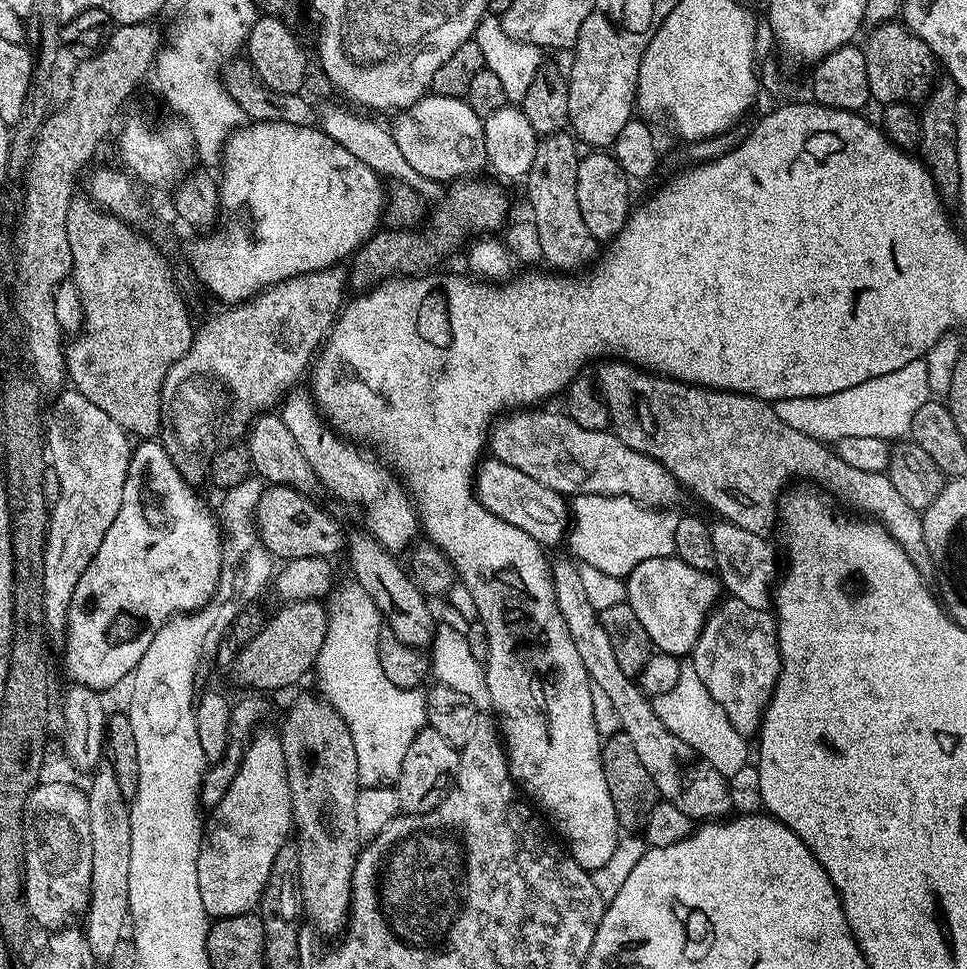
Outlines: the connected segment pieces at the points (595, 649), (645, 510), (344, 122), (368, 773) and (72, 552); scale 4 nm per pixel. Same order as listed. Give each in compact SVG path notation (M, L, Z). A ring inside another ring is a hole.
M571 559L568 560L560 560L557 564L555 561L551 565L558 610L568 627L568 635L574 642L576 656L582 658L582 666L586 666L588 679L593 684L602 686L610 702L614 702L620 731L626 734L626 738L630 738L630 742L634 742L638 762L646 766L646 774L650 774L659 799L673 803L693 822L708 822L727 817L732 812L728 777L718 774L718 770L714 770L709 764L691 764L680 757L691 757L692 747L682 742L678 734L674 734L664 725L664 720L658 718L652 708L652 700L644 695L639 683L625 674L622 666L618 666L618 658L614 658L614 646L610 646L610 638L607 637L606 630L602 630L598 611L586 600L582 579L579 578L580 569Z
M577 496L570 504L570 531L567 533L566 544L572 547L571 555L581 565L594 567L602 574L627 578L634 566L638 566L638 562L646 562L646 558L673 555L674 529L680 521L680 516L674 513L663 508L649 508L647 504L640 504L629 496Z
M321 111L318 116L318 127L330 138L334 138L334 142L338 142L338 146L350 150L350 154L354 154L354 158L366 162L366 166L370 166L370 170L374 170L377 176L381 178L389 176L387 178L389 181L410 186L426 202L436 199L439 201L442 196L441 181L422 178L422 174L418 174L414 170L414 166L410 166L410 162L406 162L402 150L398 150L398 142L393 138L392 129L387 123L379 124L378 121L371 120L371 118L376 119L371 115L360 115L364 116L351 116L348 112Z
M344 672L344 680L340 676L332 676L332 697L328 700L336 700L340 704L337 711L342 717L348 730L350 738L354 740L354 754L358 756L358 774L364 782L395 782L402 770L402 758L406 758L406 749L410 742L421 732L428 723L428 698L420 688L399 688L394 686L386 678L386 674L376 676L348 676Z
M67 391L57 398L52 413L47 413L44 434L46 460L60 487L50 508L42 574L44 626L49 633L56 634L63 633L68 626L68 603L74 586L78 586L78 578L82 578L94 554L98 554L106 530L110 530L114 518L118 518L122 486L126 486L133 449L128 433L120 429L110 414L98 410L81 392Z

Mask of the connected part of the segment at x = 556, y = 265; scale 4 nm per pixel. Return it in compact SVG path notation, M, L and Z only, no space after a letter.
M567 131L543 137L526 177L528 204L532 207L530 219L538 228L539 245L542 246L541 261L560 274L571 273L571 268L580 270L591 265L598 252L597 241L593 240L590 230L586 230L586 221L578 206L578 162L581 153L576 152L576 148L576 137Z

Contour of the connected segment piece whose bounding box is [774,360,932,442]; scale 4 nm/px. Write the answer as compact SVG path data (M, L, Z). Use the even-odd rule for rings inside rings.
M915 360L890 374L858 382L850 390L810 398L782 398L775 401L774 407L786 426L821 442L839 442L846 438L882 438L896 442L911 433L914 414L930 399L928 391L932 384L928 381L926 365L924 360Z

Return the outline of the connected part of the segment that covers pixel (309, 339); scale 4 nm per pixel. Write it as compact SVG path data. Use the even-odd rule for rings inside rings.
M340 266L307 272L274 284L271 288L220 312L195 331L186 355L170 366L161 390L161 426L158 442L170 454L170 462L184 479L200 486L209 475L209 461L222 451L245 439L257 414L275 409L292 391L300 375L309 371L318 349L331 333L345 303L344 288L349 287L348 272Z

